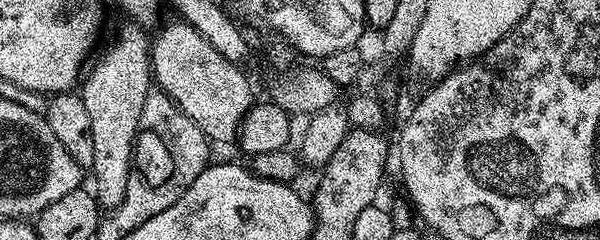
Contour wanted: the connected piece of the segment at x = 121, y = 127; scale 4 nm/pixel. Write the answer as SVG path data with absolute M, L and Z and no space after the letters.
M128 26L102 53L101 60L93 68L88 68L80 84L82 87L79 87L81 100L83 105L87 105L87 114L91 120L91 137L95 141L91 190L98 204L105 209L117 207L123 197L127 197L127 181L135 171L133 145L141 130L143 101L147 101L151 90L150 36L145 36L148 34L140 26Z

